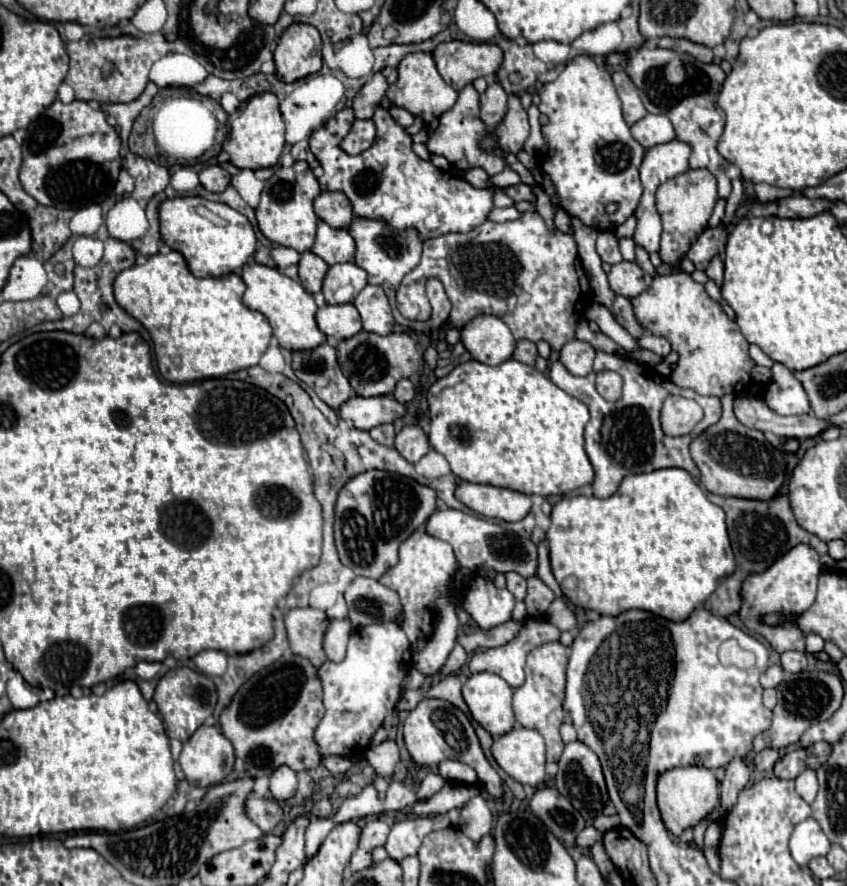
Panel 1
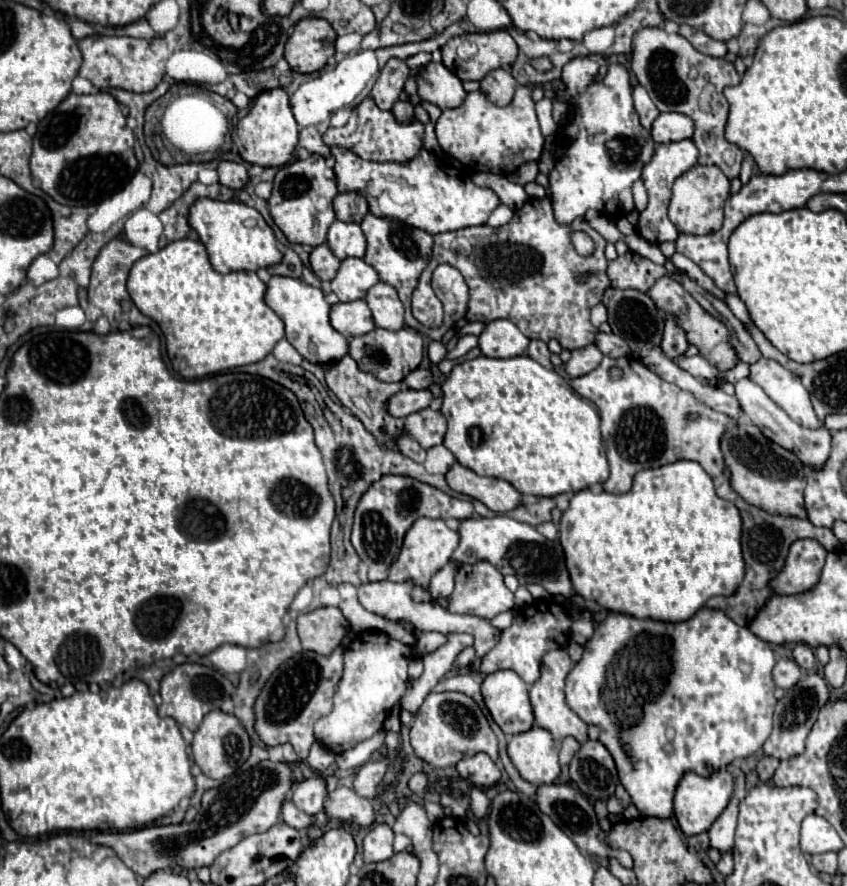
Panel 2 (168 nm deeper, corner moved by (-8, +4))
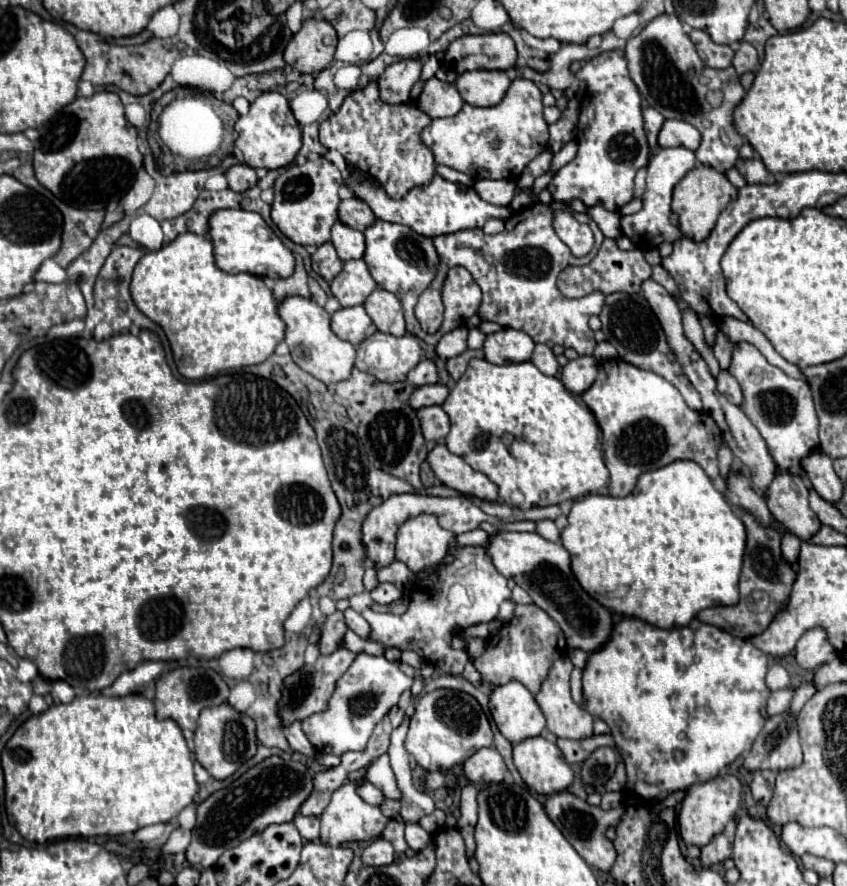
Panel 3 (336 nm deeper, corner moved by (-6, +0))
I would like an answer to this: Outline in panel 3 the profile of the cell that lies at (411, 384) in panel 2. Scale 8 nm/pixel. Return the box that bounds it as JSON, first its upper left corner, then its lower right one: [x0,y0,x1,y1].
[406,359,438,387]

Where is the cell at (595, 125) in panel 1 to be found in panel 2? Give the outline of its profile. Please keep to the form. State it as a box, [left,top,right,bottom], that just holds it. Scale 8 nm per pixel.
[550,57,654,223]

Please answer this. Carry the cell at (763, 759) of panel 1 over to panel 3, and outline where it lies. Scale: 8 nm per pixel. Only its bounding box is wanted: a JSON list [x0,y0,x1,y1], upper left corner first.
[750,771,774,807]

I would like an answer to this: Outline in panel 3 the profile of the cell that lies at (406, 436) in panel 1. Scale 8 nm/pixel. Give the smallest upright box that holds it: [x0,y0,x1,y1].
[418,405,450,443]

